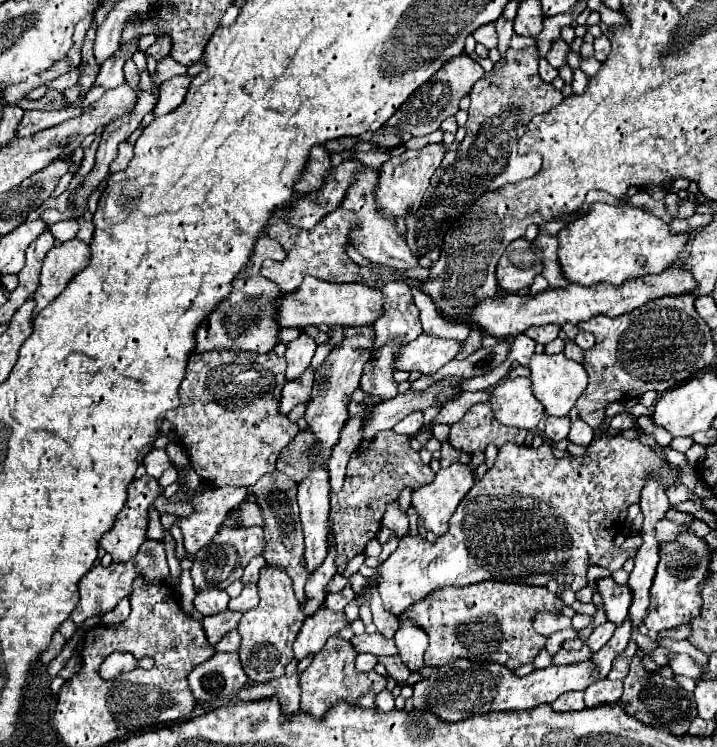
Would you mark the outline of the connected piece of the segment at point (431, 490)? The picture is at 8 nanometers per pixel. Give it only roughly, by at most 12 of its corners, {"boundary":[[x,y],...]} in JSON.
{"boundary":[[471,467],[439,469],[411,505],[425,531],[447,533],[473,485]]}

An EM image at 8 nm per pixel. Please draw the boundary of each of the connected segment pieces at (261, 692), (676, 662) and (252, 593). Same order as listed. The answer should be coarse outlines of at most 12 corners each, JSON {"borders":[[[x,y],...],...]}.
{"borders":[[[293,659],[285,675],[241,689],[231,703],[277,699],[281,713],[299,711],[299,675]],[[675,655],[669,667],[675,675],[697,679],[699,667],[689,655]],[[255,585],[243,587],[241,595],[229,601],[231,611],[245,611],[259,605]]]}

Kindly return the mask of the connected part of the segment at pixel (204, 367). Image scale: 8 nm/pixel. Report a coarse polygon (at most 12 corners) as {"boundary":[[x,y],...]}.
{"boundary":[[191,353],[167,411],[211,487],[249,487],[299,427],[285,357]]}

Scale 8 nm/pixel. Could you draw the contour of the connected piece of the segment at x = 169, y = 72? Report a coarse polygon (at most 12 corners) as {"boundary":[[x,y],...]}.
{"boundary":[[171,57],[157,63],[157,85],[173,75],[187,73],[187,67],[179,65]]}

